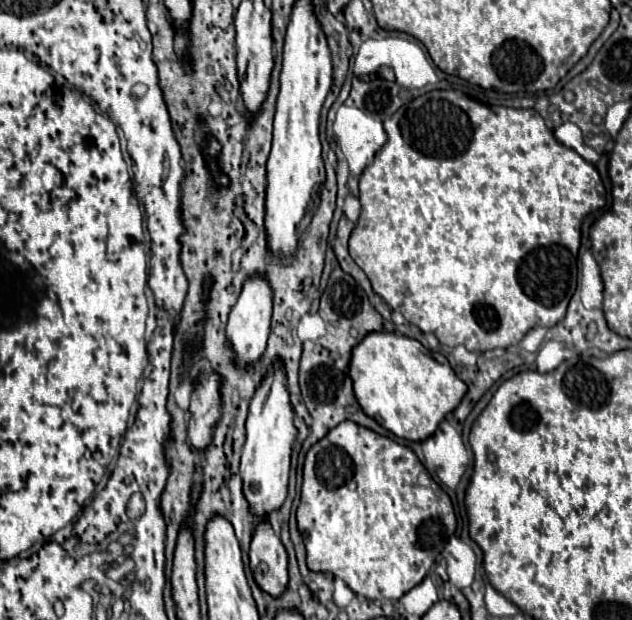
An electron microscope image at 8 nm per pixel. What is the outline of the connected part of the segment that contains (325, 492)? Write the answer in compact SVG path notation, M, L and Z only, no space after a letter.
M343 421L337 427L333 427L323 439L319 439L315 445L311 445L311 449L305 455L301 503L297 507L297 527L299 527L299 533L303 537L305 549L307 549L307 567L311 571L331 573L333 577L343 579L355 595L363 595L367 599L393 599L393 601L397 601L409 589L413 589L415 585L419 585L425 579L425 575L429 573L437 555L441 553L441 549L445 547L449 537L455 533L457 521L455 521L455 511L453 511L449 495L431 479L431 475L427 475L427 469L423 467L423 463L417 459L417 455L409 447L399 445L393 439L379 435L379 433L367 429L367 427L361 427L353 421Z

